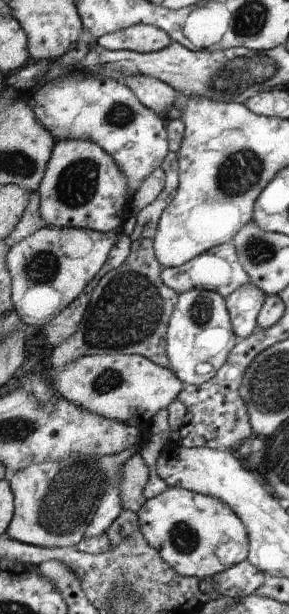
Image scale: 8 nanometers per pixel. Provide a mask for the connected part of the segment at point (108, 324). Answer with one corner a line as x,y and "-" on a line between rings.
182,118
171,121
167,131
173,148
170,149
162,165
166,173
165,189
155,203
136,216
136,228
130,236
132,245
129,259
123,263
123,266
111,269
111,273
107,273
99,281
79,329
67,341
63,341
53,349
48,365
55,369
63,370
69,363
93,354
127,353
144,355
165,369
173,371
167,351
167,332
171,315
179,303
180,294
163,281
164,265
155,257
154,243
159,219
179,189
177,151
181,149
181,141
185,137
185,123

